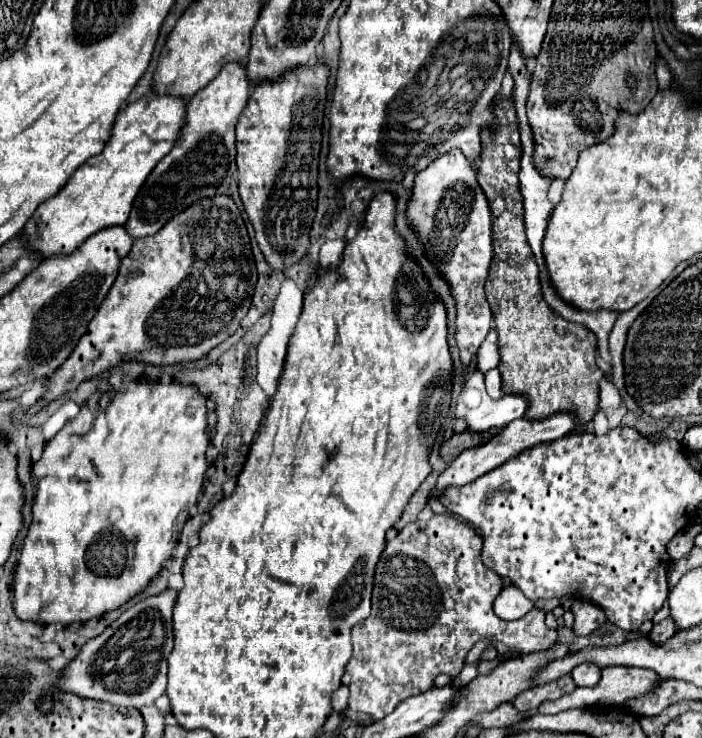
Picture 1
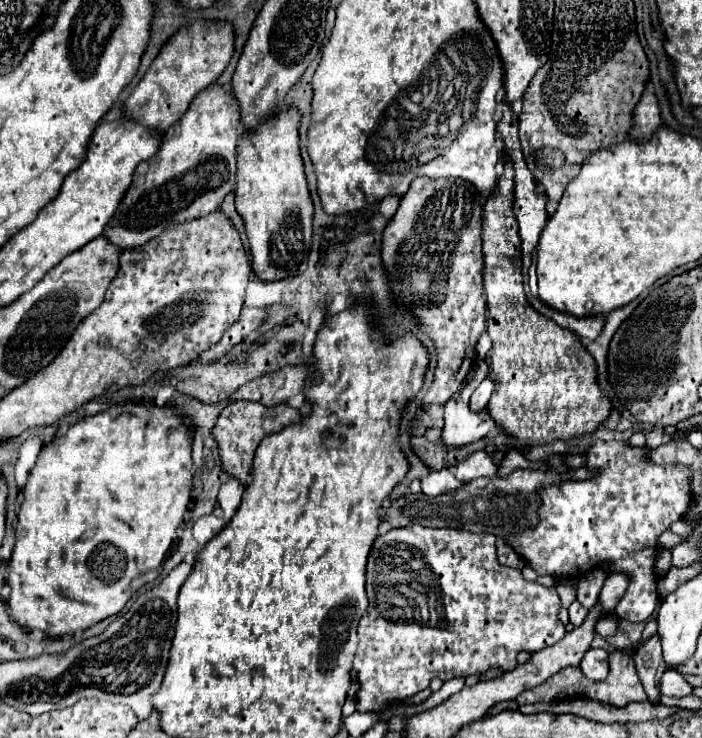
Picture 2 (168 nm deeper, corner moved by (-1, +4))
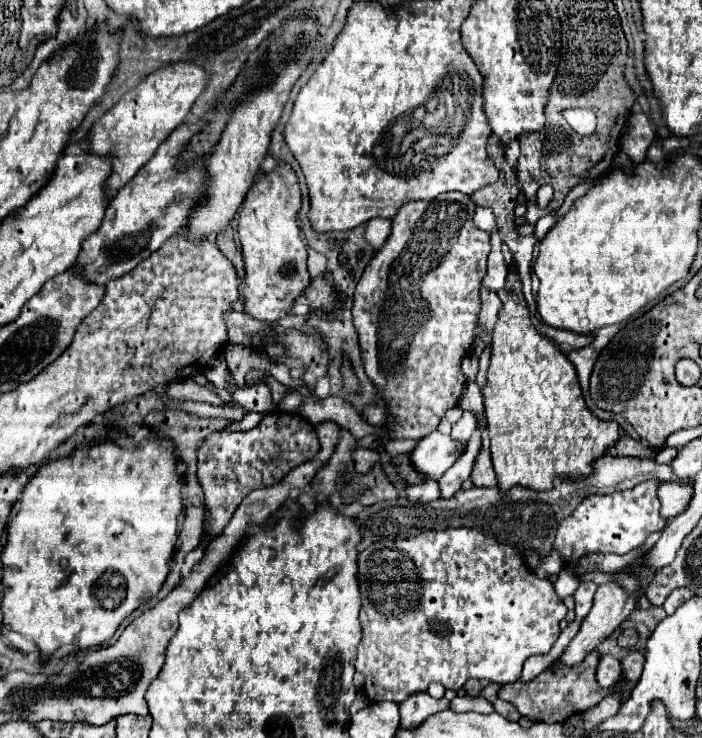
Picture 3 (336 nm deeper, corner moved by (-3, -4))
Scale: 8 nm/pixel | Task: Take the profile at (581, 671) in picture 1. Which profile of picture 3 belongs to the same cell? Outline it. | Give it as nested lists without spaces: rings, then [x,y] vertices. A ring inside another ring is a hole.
[[[601,656],[599,666],[597,666],[597,682],[603,688],[615,686],[621,680],[621,674],[623,674],[623,668],[621,668],[621,662],[617,658]]]

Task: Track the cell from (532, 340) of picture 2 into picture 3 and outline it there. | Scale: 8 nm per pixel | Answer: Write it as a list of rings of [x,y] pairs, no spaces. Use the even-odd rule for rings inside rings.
[[[509,268],[507,284],[497,292],[503,308],[493,330],[491,362],[487,370],[487,386],[483,390],[487,434],[491,440],[491,458],[499,480],[499,490],[507,492],[511,486],[523,486],[531,490],[551,490],[555,478],[577,480],[591,476],[591,464],[605,454],[605,450],[619,442],[619,424],[595,418],[583,400],[577,374],[567,356],[555,346],[555,342],[543,338],[529,320],[529,310],[523,300],[521,280],[515,268]]]

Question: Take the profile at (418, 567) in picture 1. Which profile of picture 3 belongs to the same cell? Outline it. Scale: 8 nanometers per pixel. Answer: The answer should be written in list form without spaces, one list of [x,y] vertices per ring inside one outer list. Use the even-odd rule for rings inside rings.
[[[447,528],[447,530],[427,530],[421,532],[417,538],[411,540],[393,540],[393,542],[375,542],[367,546],[357,560],[359,572],[359,590],[361,590],[361,626],[363,626],[363,638],[357,650],[357,660],[355,668],[365,676],[365,692],[369,700],[379,702],[379,700],[391,700],[391,702],[401,702],[407,696],[415,692],[425,692],[431,682],[439,682],[445,688],[451,690],[461,690],[461,686],[469,678],[477,680],[489,680],[497,684],[507,684],[507,682],[517,682],[521,676],[523,662],[533,656],[533,654],[547,654],[555,640],[561,634],[559,622],[565,618],[567,608],[563,600],[555,594],[555,588],[549,580],[537,578],[529,566],[525,564],[523,554],[517,548],[511,548],[509,544],[501,544],[497,540],[491,540],[489,536],[481,536],[481,532],[475,532],[473,528]]]

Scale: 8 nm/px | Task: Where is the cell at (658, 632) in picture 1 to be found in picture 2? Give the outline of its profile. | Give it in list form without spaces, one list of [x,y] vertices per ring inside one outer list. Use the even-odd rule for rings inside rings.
[[[651,636],[645,640],[637,652],[635,652],[635,668],[641,678],[641,684],[649,696],[651,704],[657,704],[659,700],[659,680],[661,674],[667,670],[663,652],[661,652],[661,638]]]

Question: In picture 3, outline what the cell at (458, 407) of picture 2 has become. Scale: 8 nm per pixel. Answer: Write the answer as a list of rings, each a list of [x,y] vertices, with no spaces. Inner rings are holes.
[[[435,430],[417,442],[411,452],[411,464],[423,478],[437,482],[459,456],[459,444],[455,444],[451,436]]]

